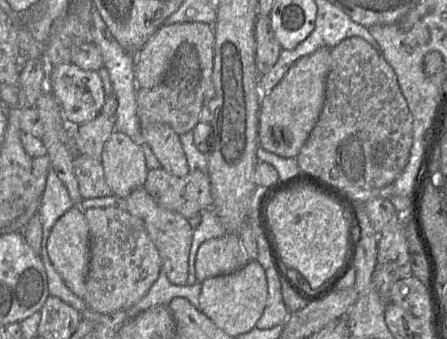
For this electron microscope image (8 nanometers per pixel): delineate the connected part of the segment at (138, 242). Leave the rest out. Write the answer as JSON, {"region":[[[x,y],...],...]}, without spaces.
{"region":[[[122,204],[89,208],[84,211],[89,228],[90,261],[85,303],[91,310],[111,314],[126,310],[141,300],[161,270],[159,252],[144,222],[125,210]]]}

